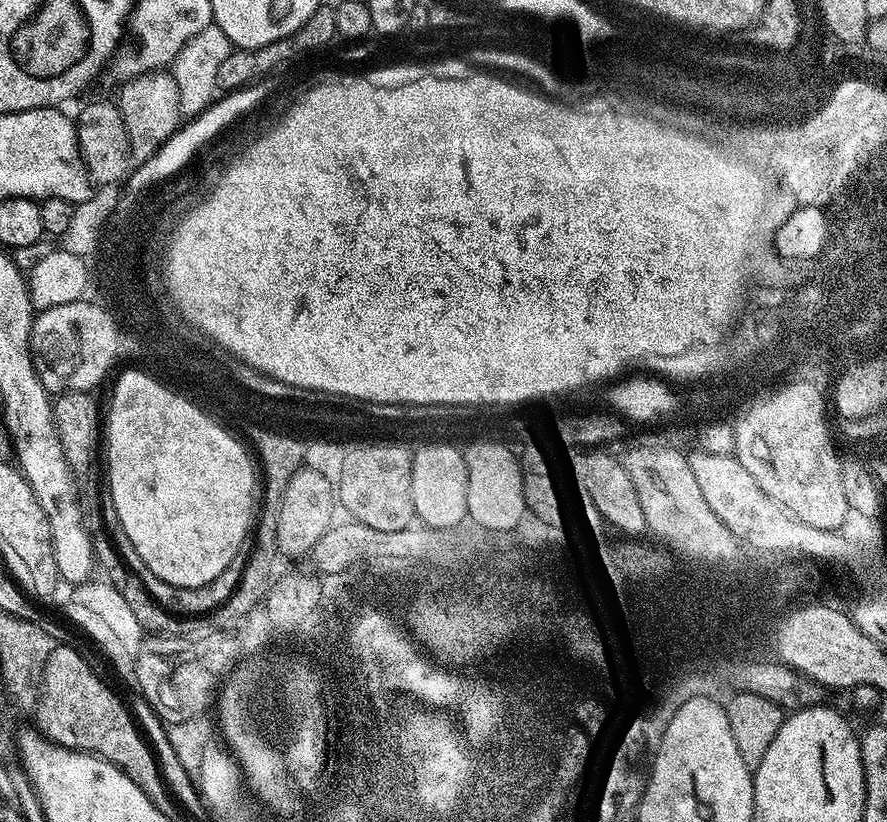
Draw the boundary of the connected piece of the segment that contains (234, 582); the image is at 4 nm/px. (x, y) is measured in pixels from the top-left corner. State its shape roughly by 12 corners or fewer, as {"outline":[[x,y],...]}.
{"outline":[[111,496],[99,497],[99,519],[148,593],[177,618],[205,616],[242,582],[241,554],[210,582],[179,588],[162,582],[138,558]]}

